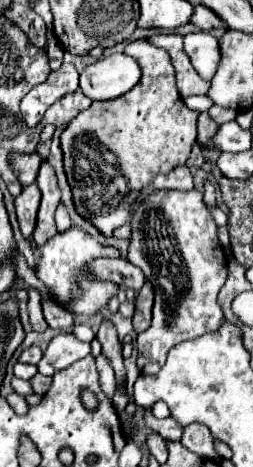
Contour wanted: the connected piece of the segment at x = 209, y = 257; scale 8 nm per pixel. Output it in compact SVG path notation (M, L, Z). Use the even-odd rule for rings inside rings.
M156 190L156 194L150 194L144 198L144 202L136 202L132 214L130 214L130 246L128 246L128 262L138 266L146 280L152 282L154 288L154 316L152 324L146 332L138 334L138 370L142 374L158 374L160 368L166 362L166 354L172 346L184 340L198 338L206 332L214 332L222 326L224 314L218 304L218 290L224 286L228 278L226 270L226 256L216 236L216 222L206 206L200 192L190 190Z

